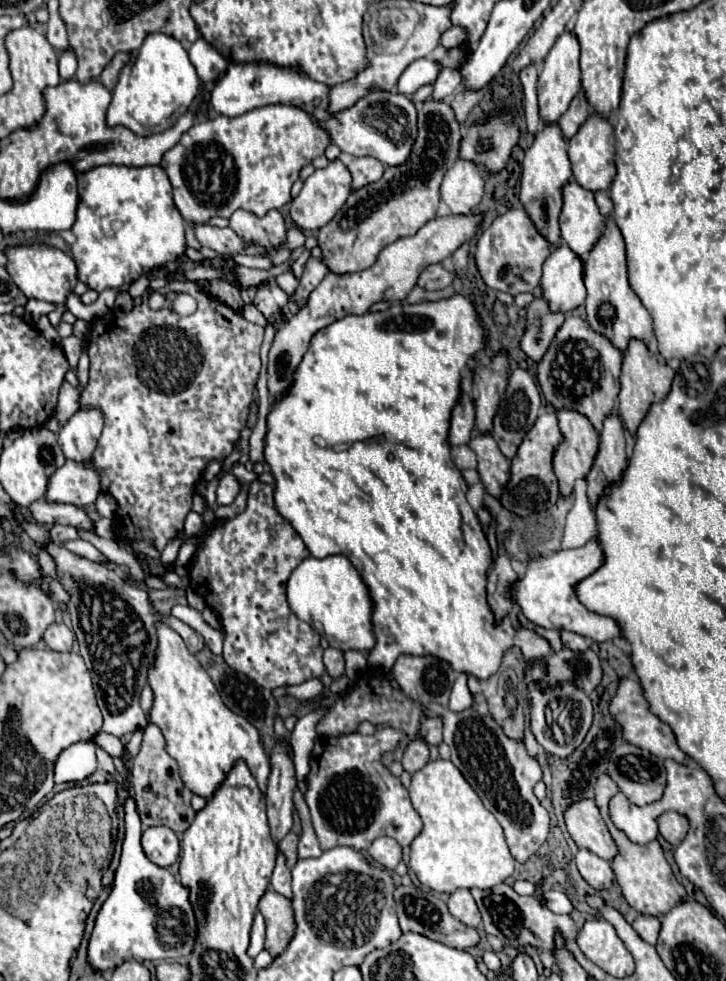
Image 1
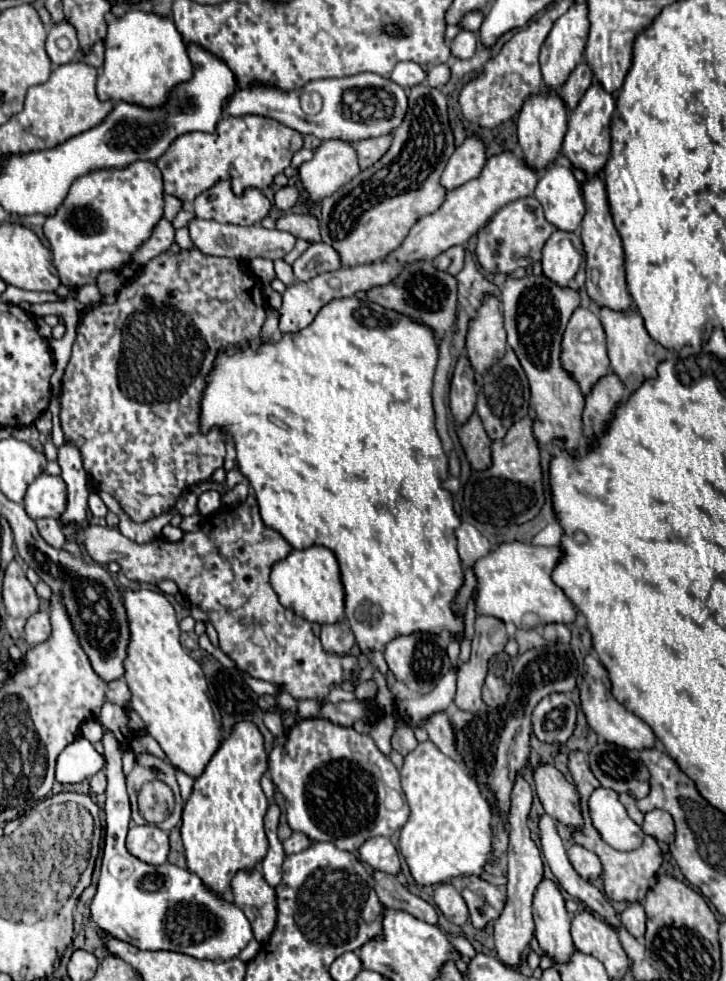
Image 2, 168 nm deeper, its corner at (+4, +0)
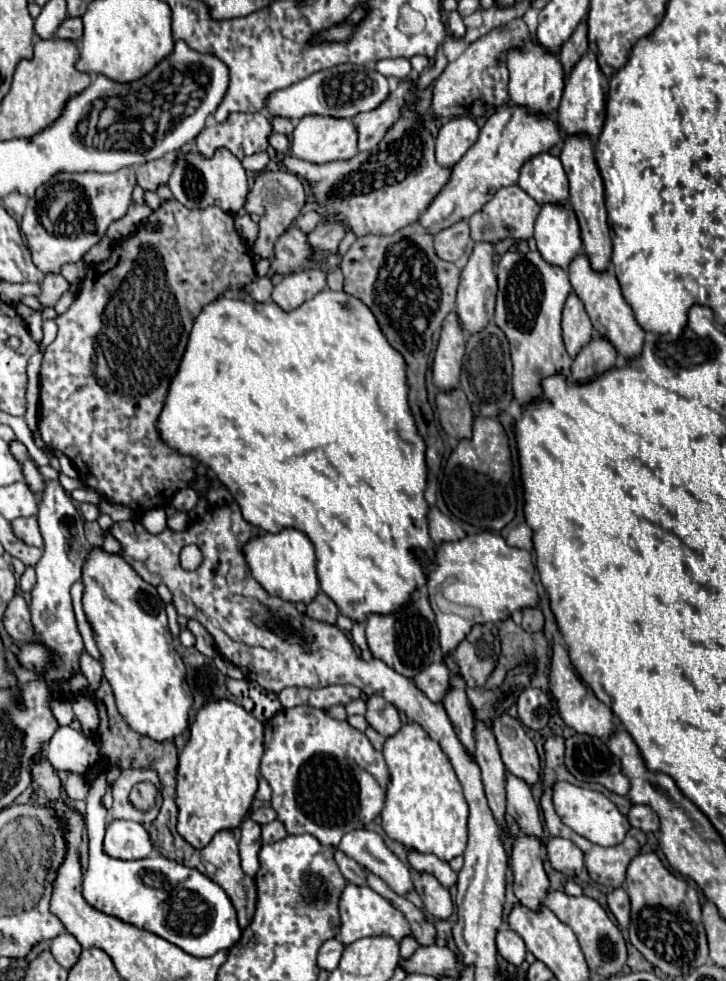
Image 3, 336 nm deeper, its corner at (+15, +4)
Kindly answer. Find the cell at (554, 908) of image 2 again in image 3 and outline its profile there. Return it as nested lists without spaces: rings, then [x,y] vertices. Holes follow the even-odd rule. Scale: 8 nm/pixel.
[[[520,836],[514,840],[510,870],[514,874],[514,894],[526,908],[538,910],[550,890],[548,876],[542,866],[542,844],[532,836]]]

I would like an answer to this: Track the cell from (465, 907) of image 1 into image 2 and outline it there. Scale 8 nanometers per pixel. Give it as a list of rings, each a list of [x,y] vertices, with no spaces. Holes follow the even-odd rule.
[[[447,882],[439,884],[433,892],[433,900],[435,900],[435,906],[443,912],[443,916],[453,922],[453,924],[463,924],[469,916],[469,910],[467,910],[467,904],[465,900],[459,896],[459,892],[455,892],[455,888]]]

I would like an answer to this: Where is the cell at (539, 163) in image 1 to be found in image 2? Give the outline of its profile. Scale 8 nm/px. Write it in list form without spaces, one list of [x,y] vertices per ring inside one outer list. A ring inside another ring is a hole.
[[[549,90],[543,94],[531,94],[525,98],[525,102],[519,110],[517,128],[519,128],[519,144],[523,148],[525,162],[531,168],[543,170],[547,164],[551,164],[559,156],[563,136],[567,132],[567,114],[569,114],[567,106],[557,92]]]

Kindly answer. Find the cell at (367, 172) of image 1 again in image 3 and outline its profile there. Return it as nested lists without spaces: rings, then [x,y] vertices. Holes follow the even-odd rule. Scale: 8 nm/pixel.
[[[404,82],[404,84],[398,86],[396,92],[390,92],[388,100],[382,102],[376,110],[362,112],[354,118],[356,132],[358,132],[358,150],[360,152],[366,152],[368,148],[374,148],[384,138],[388,128],[400,116],[400,108],[404,106],[404,102],[412,96],[414,96],[412,84]]]

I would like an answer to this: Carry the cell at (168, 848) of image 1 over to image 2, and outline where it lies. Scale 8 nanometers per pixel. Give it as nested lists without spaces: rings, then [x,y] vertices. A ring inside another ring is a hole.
[[[131,824],[125,846],[135,858],[147,864],[159,866],[167,862],[169,838],[167,838],[167,832],[163,832],[155,824],[143,824],[143,826]]]

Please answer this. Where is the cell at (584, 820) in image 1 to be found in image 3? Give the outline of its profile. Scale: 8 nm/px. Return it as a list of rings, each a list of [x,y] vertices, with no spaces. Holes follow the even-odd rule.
[[[504,714],[492,724],[492,732],[506,770],[520,776],[528,786],[536,786],[540,782],[540,756],[534,742],[522,730],[522,724]]]

